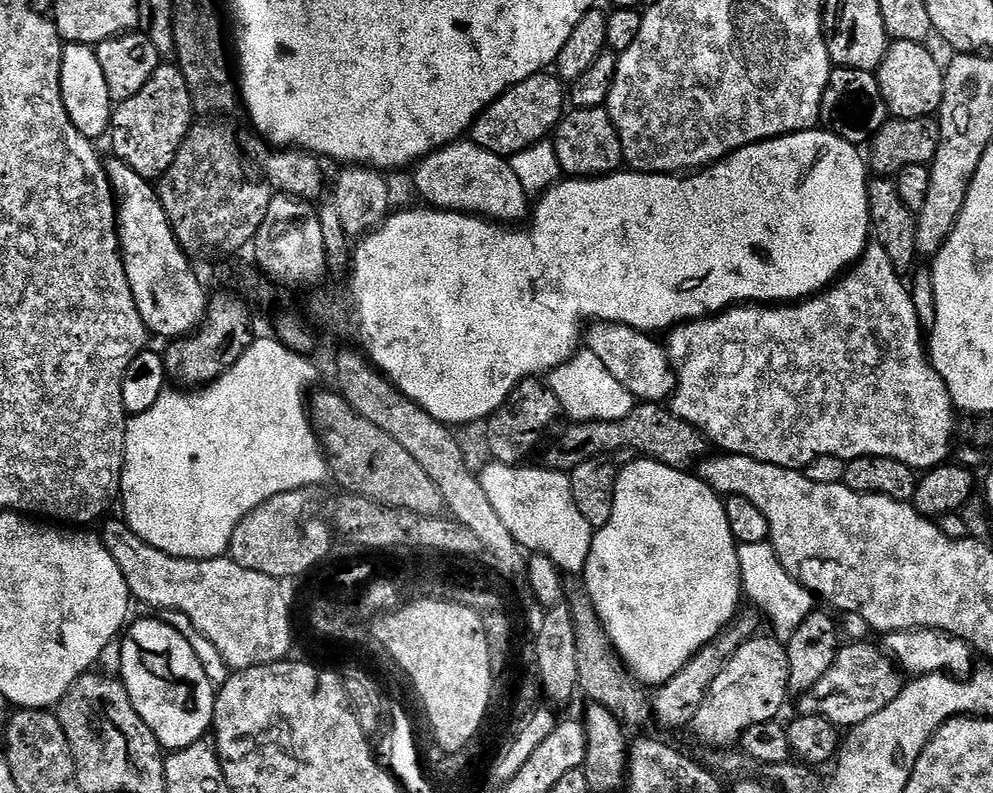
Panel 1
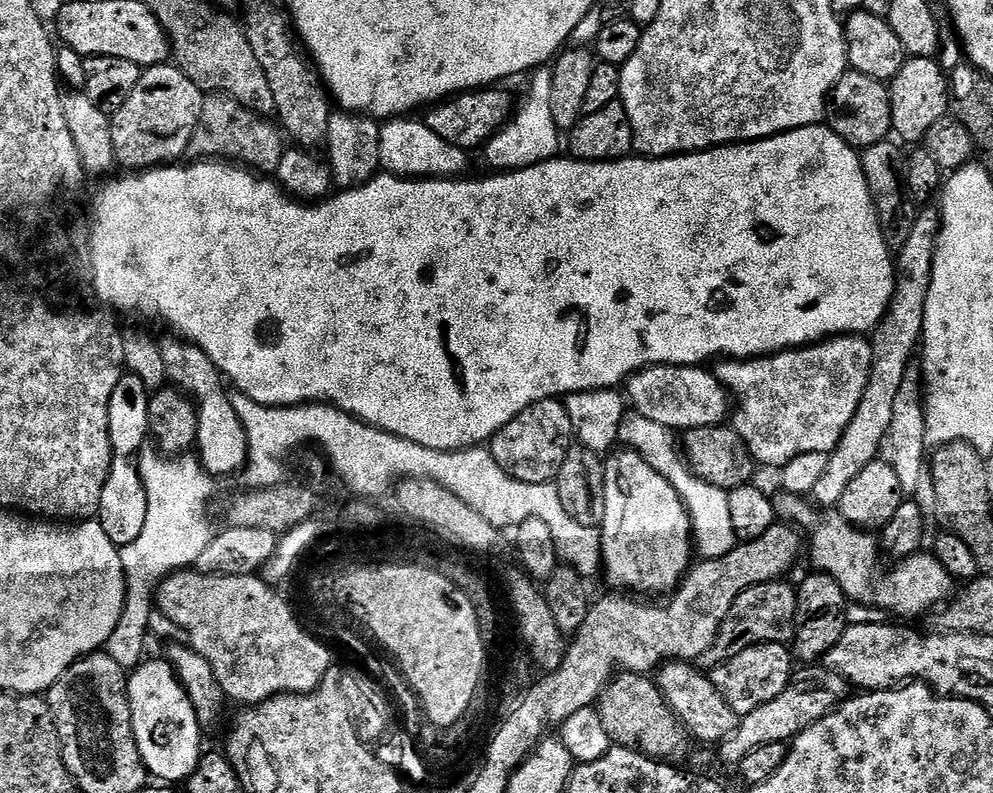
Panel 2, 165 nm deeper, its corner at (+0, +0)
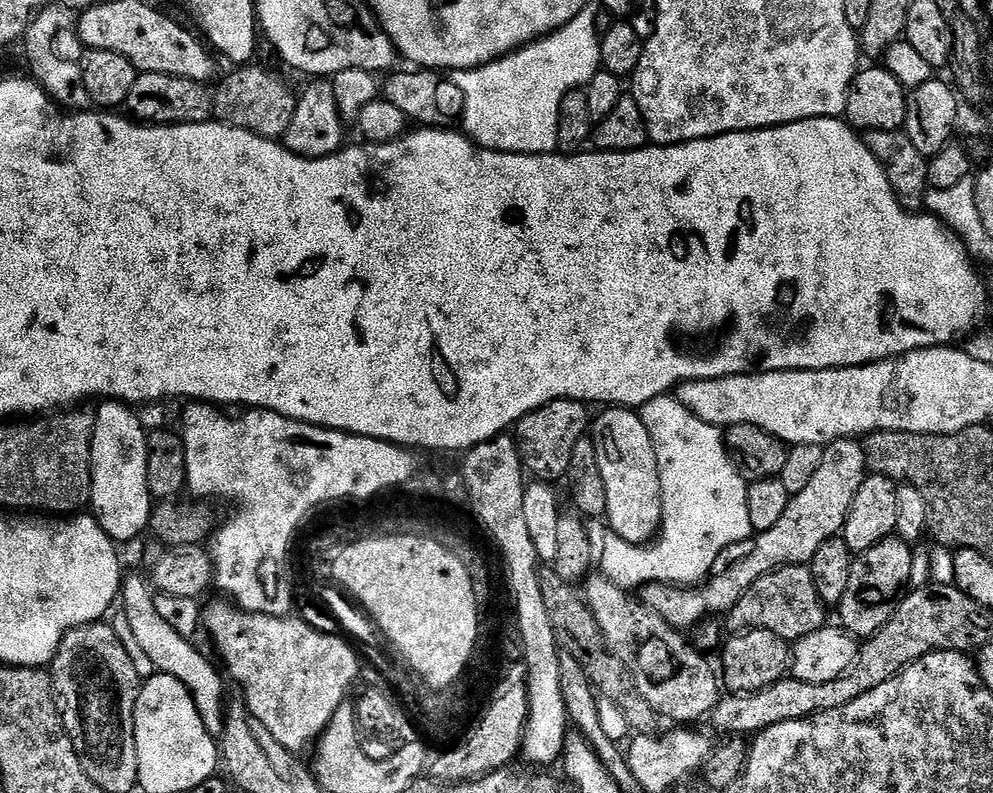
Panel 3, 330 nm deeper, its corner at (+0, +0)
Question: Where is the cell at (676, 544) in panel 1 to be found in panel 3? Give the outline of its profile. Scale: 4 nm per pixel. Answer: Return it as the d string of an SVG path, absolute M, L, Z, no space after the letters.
M619 406L609 407L590 424L590 439L596 445L596 465L606 494L604 516L612 527L612 536L626 544L647 544L657 535L660 527L660 486L656 482L655 456L649 442L649 434L635 411Z

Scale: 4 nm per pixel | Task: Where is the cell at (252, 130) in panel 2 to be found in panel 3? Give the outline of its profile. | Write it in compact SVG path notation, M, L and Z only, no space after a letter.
M240 66L221 82L210 99L215 115L233 128L245 128L265 140L279 141L283 137L290 120L294 116L297 97L276 76L271 76L264 68Z

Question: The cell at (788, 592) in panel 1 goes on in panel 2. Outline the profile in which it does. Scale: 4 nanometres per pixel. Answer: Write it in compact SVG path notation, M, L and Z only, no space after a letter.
M628 414L620 424L619 443L637 452L646 463L654 466L654 470L658 470L658 474L666 477L670 486L674 486L676 493L684 499L688 517L692 519L694 548L703 559L722 558L722 554L730 554L730 550L736 548L738 539L730 520L728 493L718 486L710 486L702 482L702 478L692 473L687 460L681 455L682 448L678 443L677 433L673 429L658 426L658 422L650 422L650 418L645 416Z

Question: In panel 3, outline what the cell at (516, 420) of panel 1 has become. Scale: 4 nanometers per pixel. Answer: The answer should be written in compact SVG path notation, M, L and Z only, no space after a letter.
M555 400L546 407L530 412L514 428L514 441L521 467L527 475L544 483L555 483L567 475L570 454L577 441L583 439L590 424L589 409L575 400Z

